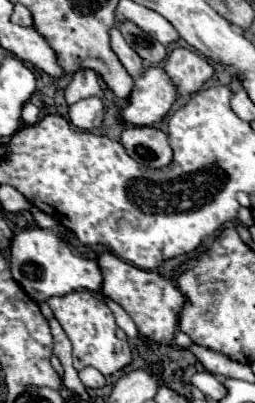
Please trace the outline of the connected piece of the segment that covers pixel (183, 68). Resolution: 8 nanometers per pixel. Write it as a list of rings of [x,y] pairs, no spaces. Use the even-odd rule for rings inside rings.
[[[176,47],[164,63],[164,71],[168,73],[170,81],[174,83],[178,95],[196,93],[212,75],[212,65],[190,49]]]

